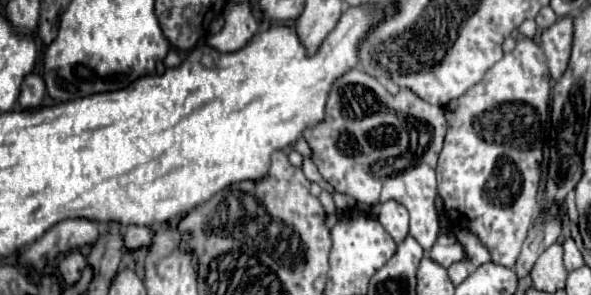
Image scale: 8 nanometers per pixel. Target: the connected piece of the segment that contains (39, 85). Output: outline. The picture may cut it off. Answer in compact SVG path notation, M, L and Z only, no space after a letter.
M29 73L23 83L21 83L21 93L19 93L19 103L23 109L37 109L43 101L45 95L45 83L39 75Z

